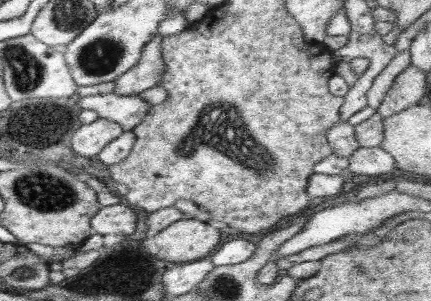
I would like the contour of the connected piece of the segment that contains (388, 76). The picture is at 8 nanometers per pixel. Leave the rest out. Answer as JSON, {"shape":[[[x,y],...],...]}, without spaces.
{"shape":[[[410,50],[397,52],[395,58],[375,77],[371,88],[366,92],[368,105],[371,108],[379,108],[397,75],[401,74],[406,66],[411,66]]]}

